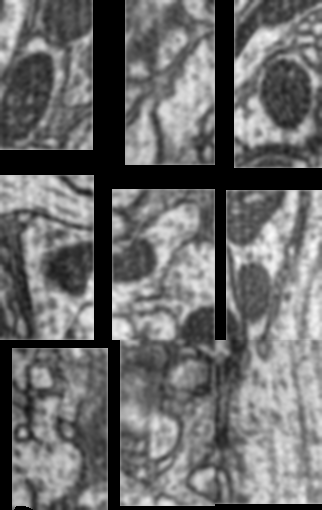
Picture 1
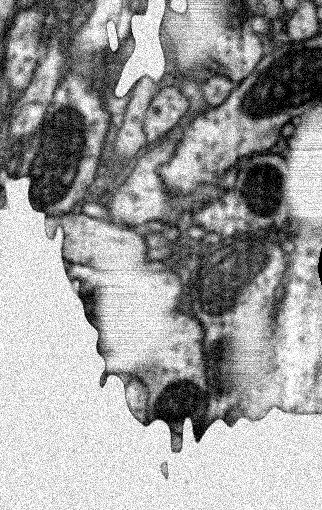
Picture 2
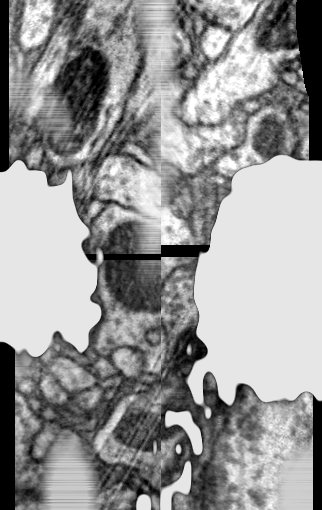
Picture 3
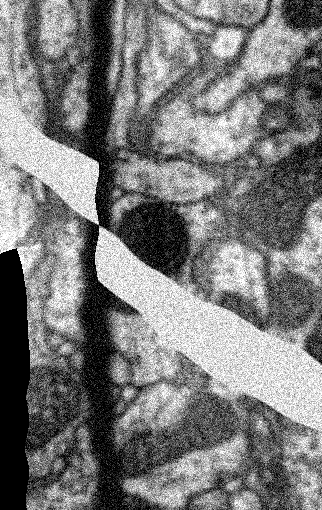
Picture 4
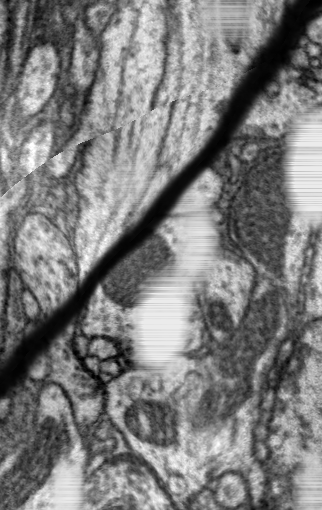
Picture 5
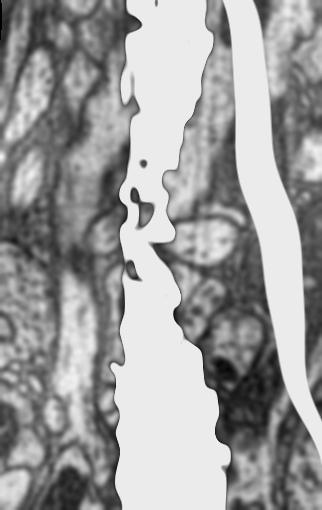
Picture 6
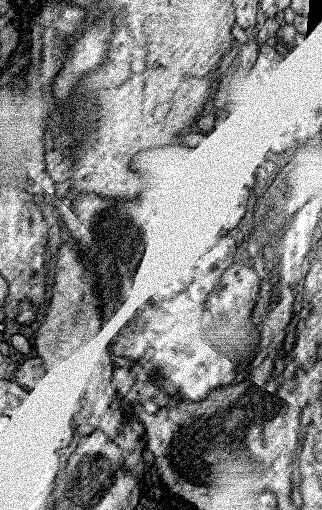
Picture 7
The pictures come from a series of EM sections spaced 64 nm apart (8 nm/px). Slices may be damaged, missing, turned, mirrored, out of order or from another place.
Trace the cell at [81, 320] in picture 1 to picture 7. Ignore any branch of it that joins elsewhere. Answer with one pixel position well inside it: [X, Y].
[124, 379]

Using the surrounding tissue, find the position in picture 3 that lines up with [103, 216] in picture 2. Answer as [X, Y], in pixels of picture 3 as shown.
[130, 154]

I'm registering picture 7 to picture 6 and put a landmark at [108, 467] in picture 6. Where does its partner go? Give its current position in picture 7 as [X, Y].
[137, 450]

